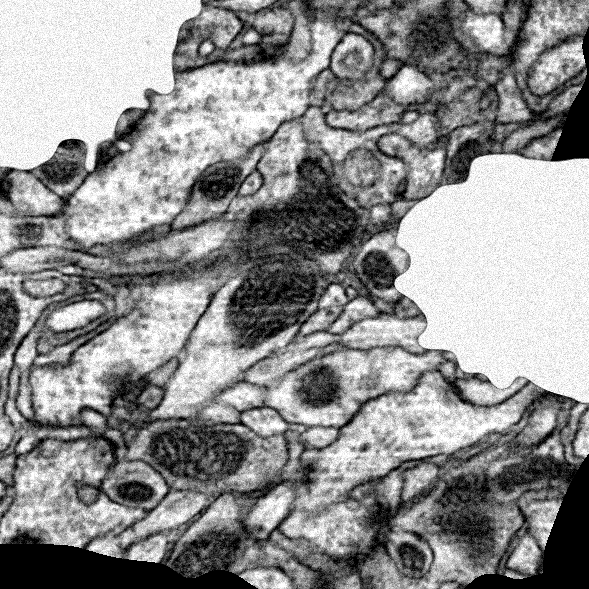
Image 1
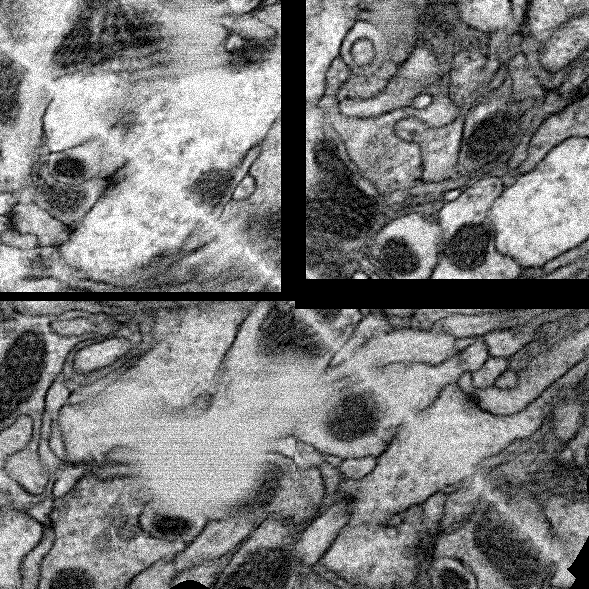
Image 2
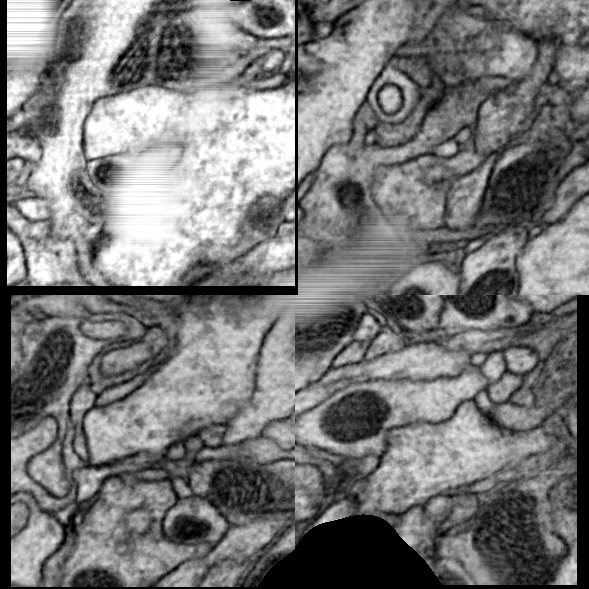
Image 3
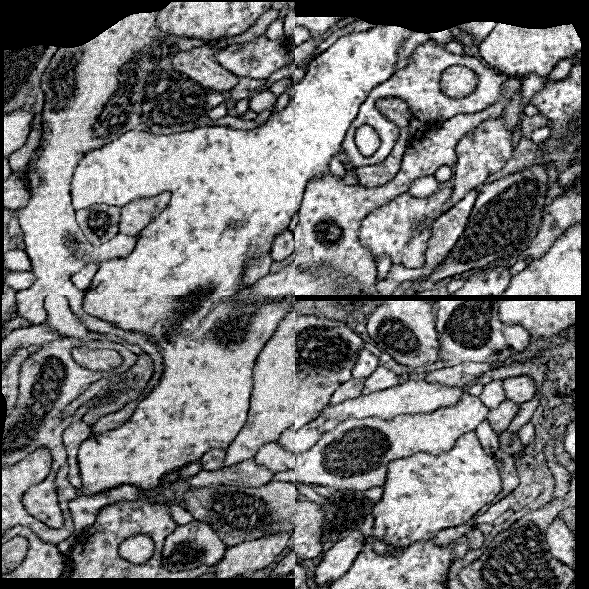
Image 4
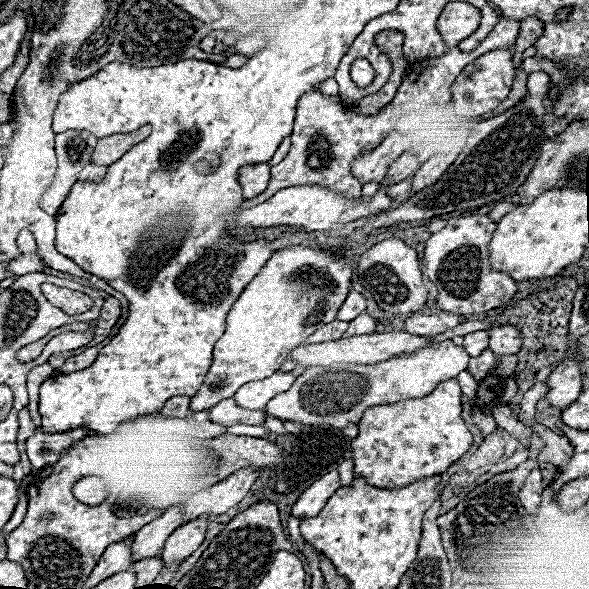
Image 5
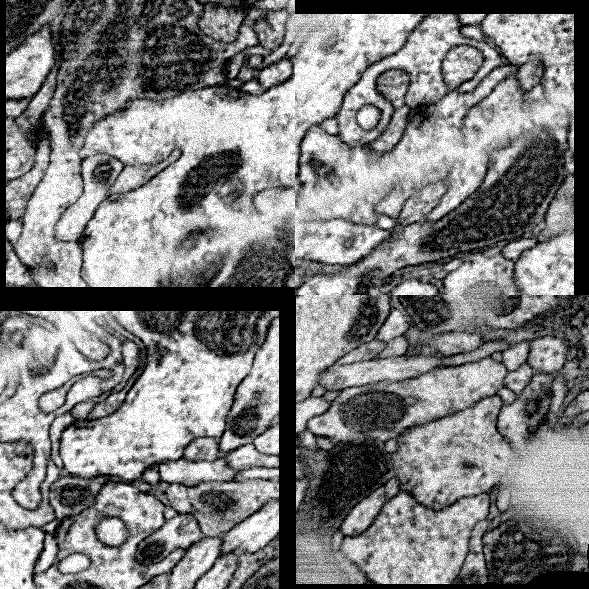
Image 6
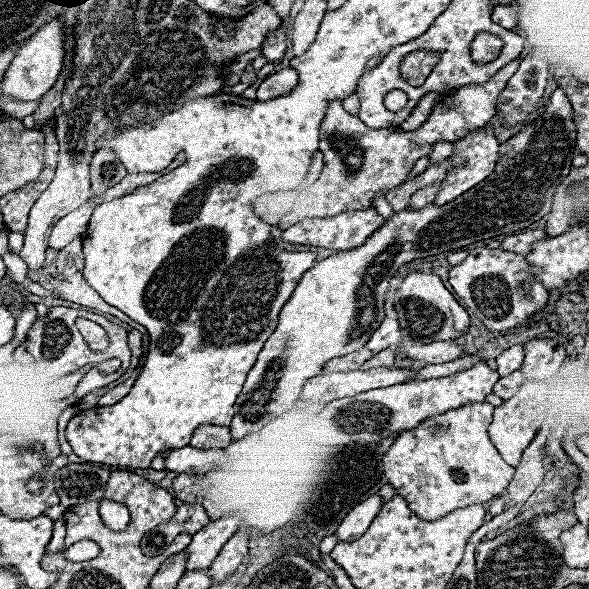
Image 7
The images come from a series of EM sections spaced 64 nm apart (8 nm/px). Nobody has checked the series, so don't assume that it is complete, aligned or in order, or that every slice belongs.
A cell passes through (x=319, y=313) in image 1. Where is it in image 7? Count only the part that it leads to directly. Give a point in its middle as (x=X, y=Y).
(x=354, y=361)

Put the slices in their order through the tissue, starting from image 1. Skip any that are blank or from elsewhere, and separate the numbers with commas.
1, 2, 3, 4, 5, 6, 7

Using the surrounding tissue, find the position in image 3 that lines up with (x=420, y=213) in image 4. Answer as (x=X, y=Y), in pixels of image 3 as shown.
(x=440, y=174)

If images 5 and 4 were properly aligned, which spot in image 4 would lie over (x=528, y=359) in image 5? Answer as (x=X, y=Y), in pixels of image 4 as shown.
(x=546, y=405)

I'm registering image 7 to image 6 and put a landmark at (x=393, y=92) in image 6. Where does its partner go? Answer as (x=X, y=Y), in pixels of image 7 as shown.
(x=416, y=75)

